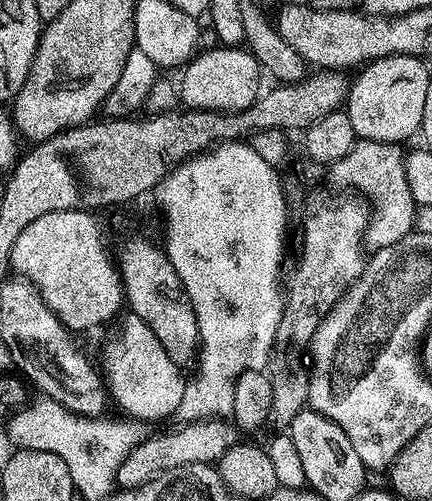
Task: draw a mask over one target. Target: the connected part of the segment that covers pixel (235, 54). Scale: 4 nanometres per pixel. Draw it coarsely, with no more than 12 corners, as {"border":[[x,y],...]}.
{"border":[[216,46],[184,65],[180,103],[241,112],[261,67],[246,49]]}

